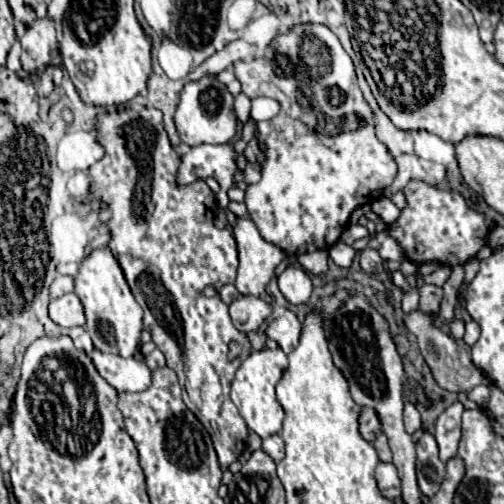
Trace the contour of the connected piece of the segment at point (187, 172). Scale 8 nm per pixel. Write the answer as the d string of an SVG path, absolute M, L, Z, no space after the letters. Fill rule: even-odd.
M200 144L194 146L188 154L182 156L182 164L178 170L178 182L190 184L194 180L204 180L208 176L216 178L225 195L217 195L220 208L227 208L229 198L228 188L234 186L234 174L238 170L236 164L238 154L232 144Z

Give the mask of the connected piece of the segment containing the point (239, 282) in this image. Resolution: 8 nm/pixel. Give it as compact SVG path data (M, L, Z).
M236 216L232 234L238 244L240 260L234 286L240 294L260 296L264 294L266 284L274 276L276 266L286 258L286 254L278 246L266 242L250 218Z

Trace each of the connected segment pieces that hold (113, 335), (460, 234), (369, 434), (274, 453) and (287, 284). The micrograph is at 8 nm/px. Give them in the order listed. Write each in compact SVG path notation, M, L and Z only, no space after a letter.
M94 250L88 260L80 264L80 270L76 274L76 294L82 300L84 312L86 312L86 332L92 336L92 342L102 352L112 352L122 358L130 358L136 354L136 348L140 344L140 332L142 332L142 308L134 300L122 268L118 266L116 258L110 250Z
M412 180L404 188L404 194L408 198L408 206L394 222L390 234L400 242L408 260L416 264L438 262L444 266L466 264L486 244L486 238L490 234L490 224L484 220L484 216L478 210L470 208L458 192L438 190L424 182Z
M362 408L360 414L360 434L364 440L372 442L380 432L380 420L376 416L376 412L372 412L372 408Z
M278 434L262 440L262 450L274 460L274 462L280 462L284 458L284 442Z
M288 266L278 274L278 288L290 304L304 304L312 292L312 280L300 266Z

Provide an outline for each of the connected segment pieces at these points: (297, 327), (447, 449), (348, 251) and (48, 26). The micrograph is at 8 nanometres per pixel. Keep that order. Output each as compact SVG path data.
M286 310L282 316L274 318L268 328L266 328L266 336L270 340L274 340L286 354L292 352L300 340L300 332L302 332L302 324L296 318L296 314L292 310Z
M456 402L450 408L446 408L438 416L438 420L436 420L434 438L438 442L440 460L442 462L448 462L458 452L458 442L460 442L460 416L462 416L462 412L464 412L462 402Z
M338 240L330 250L330 258L338 264L338 266L342 266L342 268L350 268L352 266L352 260L354 260L354 248L352 246L348 246L348 244L344 244L342 240Z
M48 16L34 20L20 42L22 42L22 56L20 56L22 68L30 76L36 76L50 64L50 52L58 48L54 20Z

